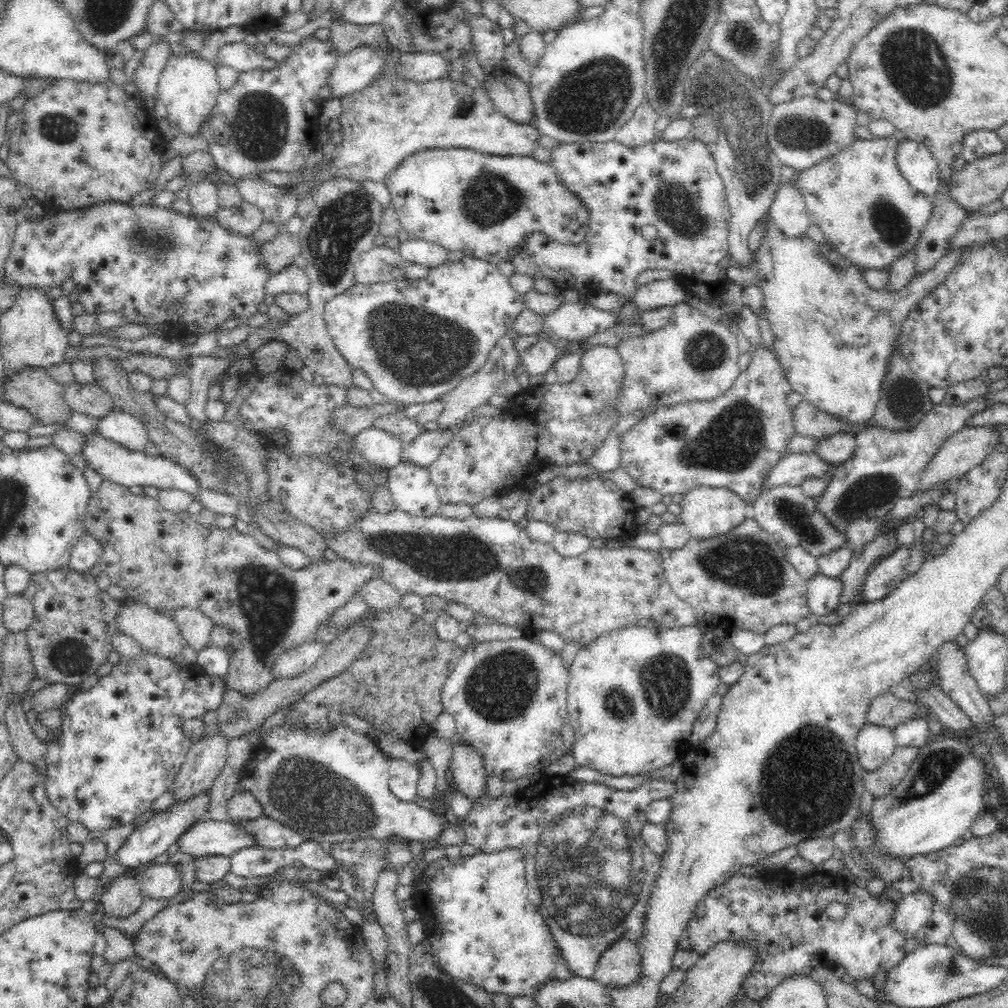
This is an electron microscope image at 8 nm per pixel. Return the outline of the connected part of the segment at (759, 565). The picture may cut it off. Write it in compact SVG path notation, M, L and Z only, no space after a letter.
M752 517L747 518L738 526L738 528L724 534L724 536L716 536L708 538L708 540L688 539L688 542L680 548L669 549L663 547L660 550L661 557L663 558L663 569L665 570L665 577L672 588L677 598L680 598L684 603L692 606L696 614L697 621L703 622L708 625L708 628L715 628L721 630L723 628L738 628L740 630L750 630L755 634L764 635L772 626L779 626L782 624L796 625L800 620L806 619L811 613L810 605L807 602L807 585L806 580L799 575L799 572L786 560L785 552L782 545L778 543L777 537L766 532Z

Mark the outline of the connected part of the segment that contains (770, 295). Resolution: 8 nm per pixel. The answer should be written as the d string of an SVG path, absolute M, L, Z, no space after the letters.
M768 213L764 217L768 221L768 230L762 247L753 254L753 262L759 270L757 286L764 293L763 306L767 310L767 320L773 333L772 347L783 366L784 376L788 379L792 392L800 394L804 401L815 406L826 416L849 424L851 428L855 428L853 432L857 434L866 429L873 420L888 357L901 332L902 321L921 298L944 282L946 276L963 258L967 248L948 250L936 266L917 274L900 292L890 294L883 289L875 291L868 286L858 266L836 253L829 244L815 244L806 235L800 239L786 238L771 222Z

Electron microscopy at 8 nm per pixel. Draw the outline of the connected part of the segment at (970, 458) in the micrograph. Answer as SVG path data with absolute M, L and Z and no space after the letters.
M987 425L981 426L964 426L958 432L951 434L939 447L938 450L931 456L928 464L924 467L915 494L924 494L928 490L934 490L936 486L940 486L944 482L957 480L964 473L969 471L973 466L979 465L983 458L996 446L999 442L999 434L997 428L1002 425Z

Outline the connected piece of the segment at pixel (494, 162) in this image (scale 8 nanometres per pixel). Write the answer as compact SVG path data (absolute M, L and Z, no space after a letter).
M438 148L414 154L402 162L403 164L386 180L386 185L391 194L390 206L399 216L400 228L408 232L409 239L422 239L427 242L434 242L439 246L444 246L444 249L452 252L461 250L466 253L466 256L480 258L497 265L500 261L508 261L524 250L526 238L532 233L540 232L554 241L555 244L568 245L582 243L586 233L588 232L589 212L585 206L575 197L570 191L566 191L564 186L556 181L556 173L552 171L549 162L538 162L532 159L532 156L490 156L469 149L454 149L454 148Z

